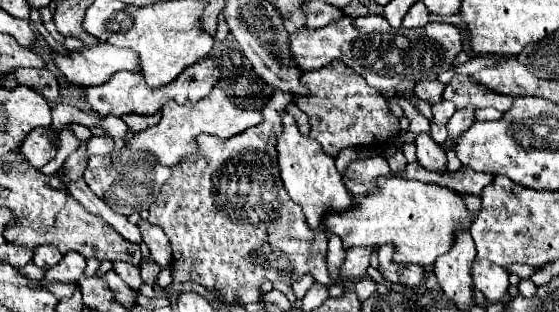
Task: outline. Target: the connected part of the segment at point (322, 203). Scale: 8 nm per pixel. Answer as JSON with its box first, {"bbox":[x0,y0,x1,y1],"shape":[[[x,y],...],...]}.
{"bbox":[277,112,351,230],"shape":[[[287,112],[281,114],[283,132],[277,138],[277,162],[279,162],[279,174],[283,180],[283,186],[289,194],[289,198],[303,208],[303,214],[313,230],[321,230],[321,216],[329,210],[343,212],[351,204],[351,194],[341,182],[341,174],[335,168],[335,160],[329,158],[319,146],[317,140],[303,136],[297,130],[295,118]]]}

